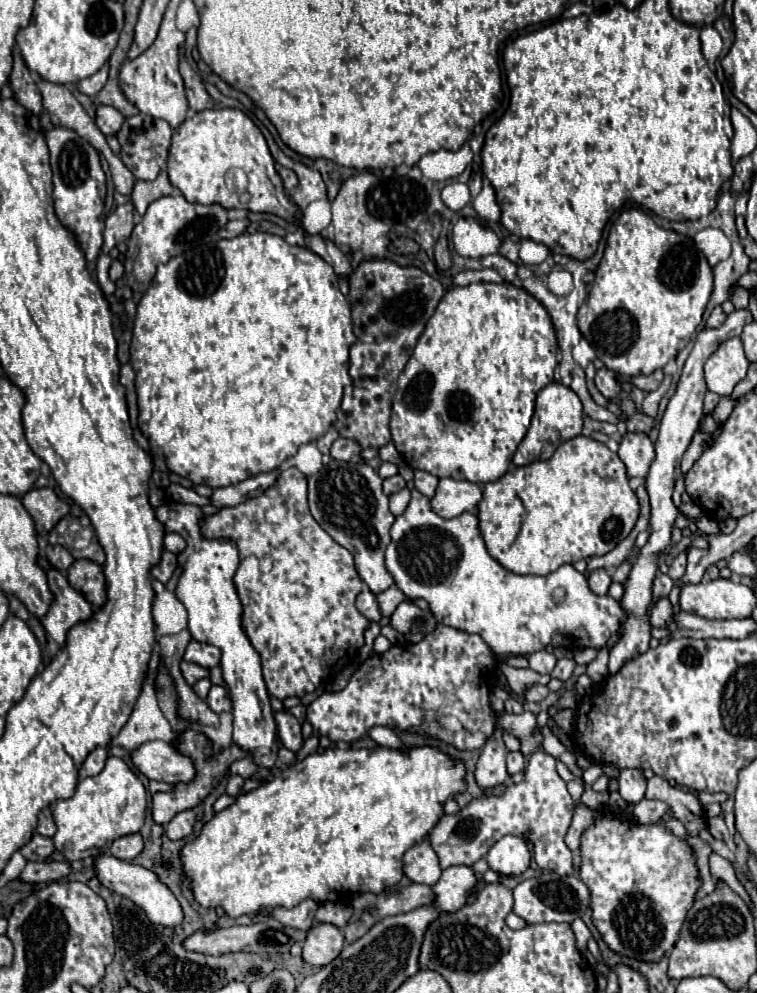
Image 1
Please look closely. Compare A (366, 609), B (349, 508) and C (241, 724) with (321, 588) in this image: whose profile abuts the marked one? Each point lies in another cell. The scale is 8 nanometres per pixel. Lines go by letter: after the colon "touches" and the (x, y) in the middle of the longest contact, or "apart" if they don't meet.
A: touches (357, 607)
B: touches (329, 534)
C: touches (239, 599)

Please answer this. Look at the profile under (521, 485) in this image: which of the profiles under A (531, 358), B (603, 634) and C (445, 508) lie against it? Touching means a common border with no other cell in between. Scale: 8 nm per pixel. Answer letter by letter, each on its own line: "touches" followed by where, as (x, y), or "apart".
A: touches (499, 477)
B: touches (501, 564)
C: touches (479, 499)

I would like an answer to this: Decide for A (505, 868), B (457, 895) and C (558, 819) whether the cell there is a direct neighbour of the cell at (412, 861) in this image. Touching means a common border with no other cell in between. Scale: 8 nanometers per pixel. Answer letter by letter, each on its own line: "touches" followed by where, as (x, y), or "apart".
A: apart
B: touches (438, 878)
C: touches (435, 852)

